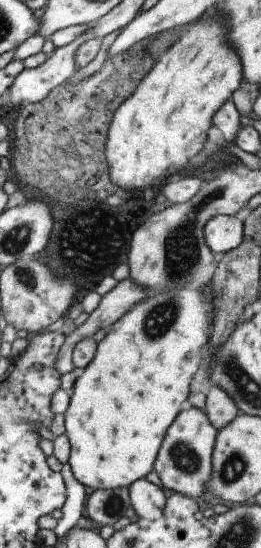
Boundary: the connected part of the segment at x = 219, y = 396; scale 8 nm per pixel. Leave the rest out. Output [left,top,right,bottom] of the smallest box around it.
[203,384,239,431]

